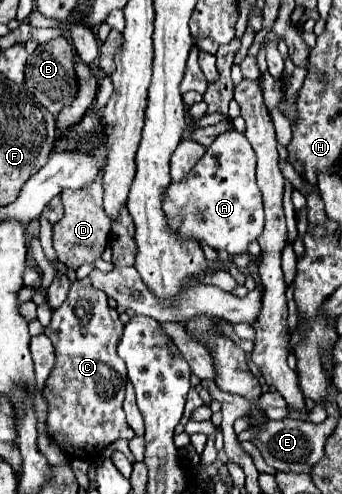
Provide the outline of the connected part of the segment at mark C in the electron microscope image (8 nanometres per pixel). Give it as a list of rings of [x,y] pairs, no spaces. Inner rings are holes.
[[[90,279],[72,283],[68,299],[52,311],[52,323],[44,329],[56,349],[54,369],[42,389],[48,403],[46,433],[72,455],[96,459],[116,439],[134,437],[122,409],[126,365],[116,353],[122,329],[118,311],[108,305],[106,293],[92,287]]]

